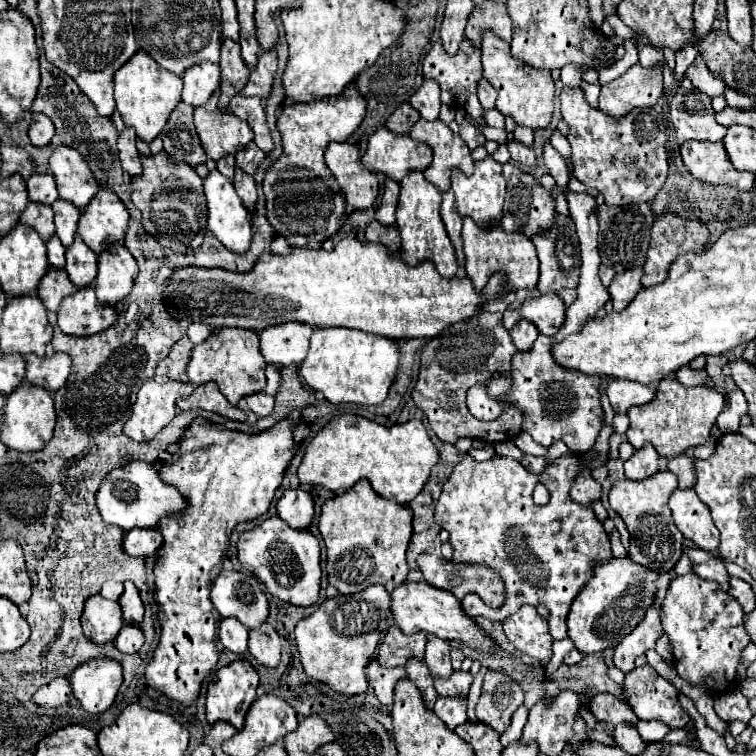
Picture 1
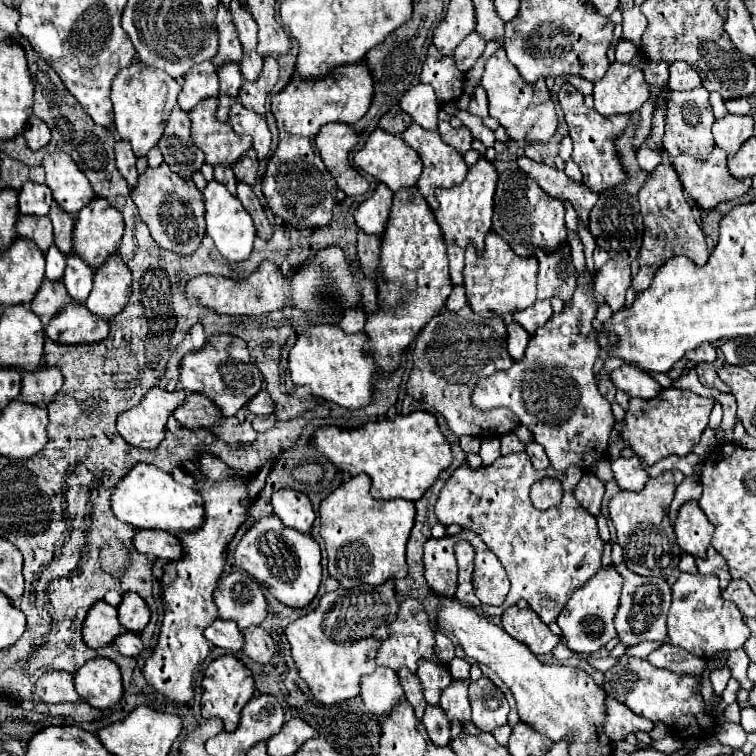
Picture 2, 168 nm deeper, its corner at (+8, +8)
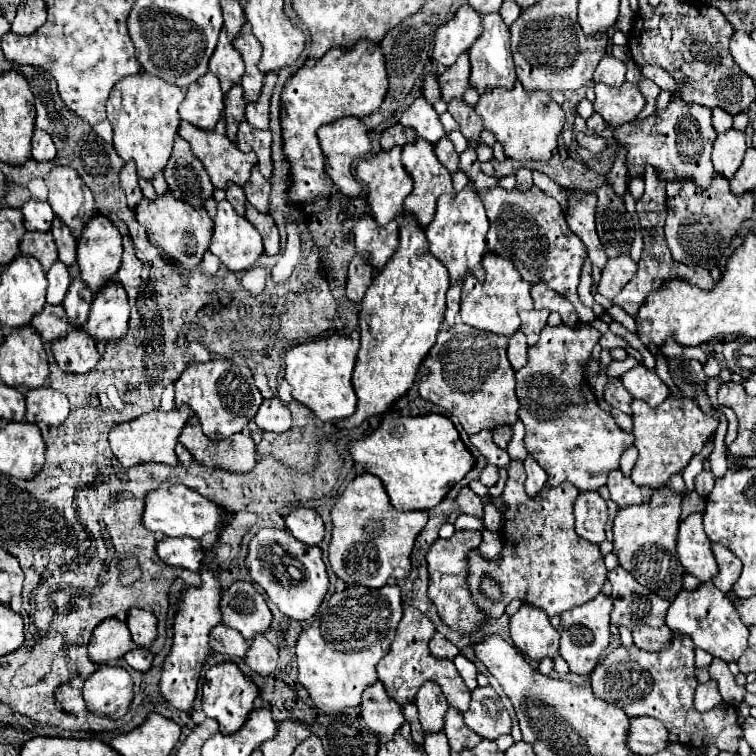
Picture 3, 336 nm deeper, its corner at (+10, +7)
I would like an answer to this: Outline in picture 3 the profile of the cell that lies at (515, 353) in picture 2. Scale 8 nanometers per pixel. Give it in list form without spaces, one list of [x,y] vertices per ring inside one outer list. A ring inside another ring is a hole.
[[[521,331],[513,333],[511,339],[509,339],[509,349],[507,349],[507,355],[509,355],[509,361],[513,365],[513,369],[521,369],[525,363],[527,363],[527,341],[525,341],[525,335]]]

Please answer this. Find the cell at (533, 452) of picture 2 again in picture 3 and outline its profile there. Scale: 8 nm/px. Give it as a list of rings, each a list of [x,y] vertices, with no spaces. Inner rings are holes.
[[[527,455],[527,459],[525,459],[523,463],[525,463],[525,471],[527,471],[525,491],[527,491],[529,497],[533,497],[533,495],[537,495],[537,491],[541,491],[541,487],[545,485],[547,475],[545,475],[545,471],[541,469],[541,465],[533,459],[533,455]]]

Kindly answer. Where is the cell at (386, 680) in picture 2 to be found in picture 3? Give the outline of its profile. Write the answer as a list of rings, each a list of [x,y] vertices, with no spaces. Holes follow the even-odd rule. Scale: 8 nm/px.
[[[381,681],[367,687],[361,701],[361,715],[373,733],[385,735],[387,739],[391,739],[395,731],[405,723],[401,705],[389,699]]]

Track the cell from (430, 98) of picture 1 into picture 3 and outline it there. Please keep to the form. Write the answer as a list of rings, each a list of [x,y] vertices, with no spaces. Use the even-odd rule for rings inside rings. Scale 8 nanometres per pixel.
[[[417,97],[407,107],[407,111],[401,115],[401,123],[407,127],[413,127],[419,137],[423,137],[431,143],[437,143],[445,135],[445,129],[439,121],[439,115],[435,113],[433,105],[427,103],[423,97]]]

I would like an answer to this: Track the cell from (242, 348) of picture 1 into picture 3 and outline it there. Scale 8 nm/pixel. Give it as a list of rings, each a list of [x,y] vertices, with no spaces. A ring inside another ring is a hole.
[[[211,359],[207,363],[189,365],[175,381],[175,405],[189,405],[199,417],[203,433],[209,439],[225,439],[241,431],[255,417],[261,401],[263,397],[253,383],[251,369],[233,371],[233,363],[227,359]]]

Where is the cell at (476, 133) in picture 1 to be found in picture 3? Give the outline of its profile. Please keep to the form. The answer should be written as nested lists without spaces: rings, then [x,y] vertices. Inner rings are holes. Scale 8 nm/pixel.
[[[441,137],[437,143],[435,143],[435,153],[437,157],[441,159],[441,163],[451,171],[455,173],[459,169],[459,153],[455,151],[453,143],[447,139],[447,137]]]

